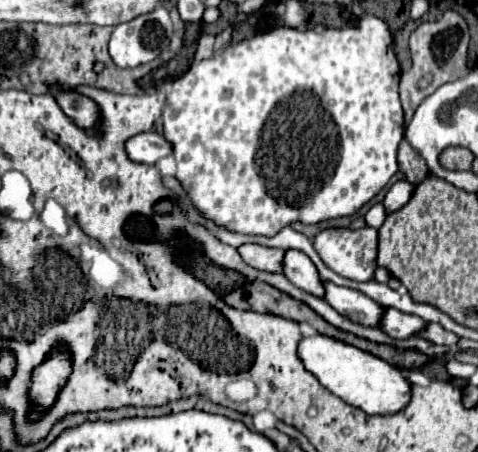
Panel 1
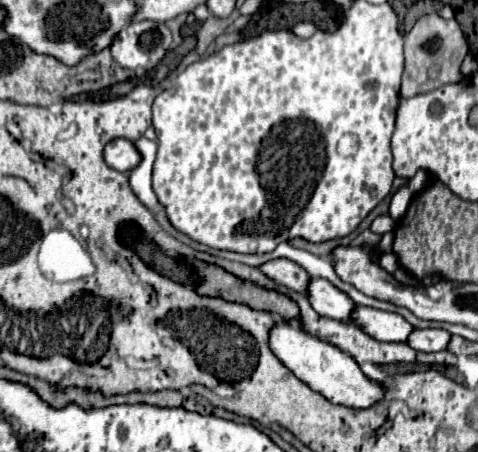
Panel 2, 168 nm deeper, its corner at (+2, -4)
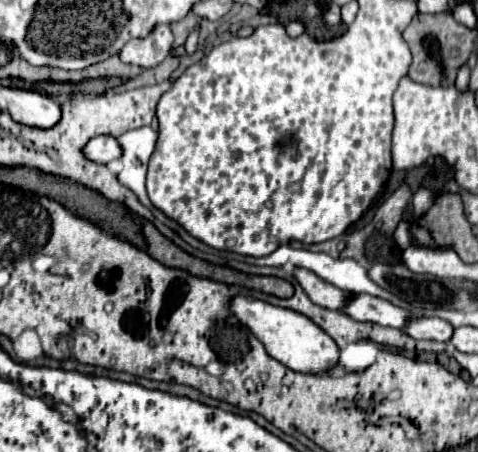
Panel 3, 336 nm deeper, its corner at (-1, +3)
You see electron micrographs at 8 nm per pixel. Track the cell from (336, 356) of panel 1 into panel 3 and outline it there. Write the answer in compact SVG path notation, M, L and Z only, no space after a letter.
M235 295L229 301L229 309L239 319L239 323L245 325L263 343L265 351L273 359L277 359L279 363L283 363L293 371L319 373L319 371L333 369L339 363L339 349L335 341L321 327L317 327L309 317L297 311L275 307L271 303L249 299L245 295Z

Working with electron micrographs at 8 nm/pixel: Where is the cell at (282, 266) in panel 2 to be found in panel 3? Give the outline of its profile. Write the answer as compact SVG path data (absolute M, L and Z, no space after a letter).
M295 269L295 277L299 281L299 285L305 289L305 293L309 295L309 299L325 309L343 309L347 307L347 303L353 299L353 295L349 291L341 291L337 287L333 287L331 283L319 279L315 273L307 271L307 269Z

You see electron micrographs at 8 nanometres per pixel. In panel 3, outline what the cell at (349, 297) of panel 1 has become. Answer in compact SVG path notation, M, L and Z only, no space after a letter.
M413 317L405 333L409 333L413 339L433 339L449 343L453 325L437 317Z

